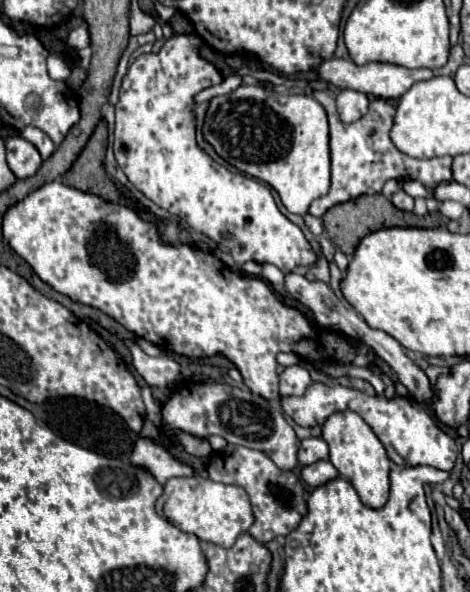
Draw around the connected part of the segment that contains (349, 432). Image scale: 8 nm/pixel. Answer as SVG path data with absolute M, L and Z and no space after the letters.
M352 410L336 412L326 418L322 424L322 438L330 446L330 462L338 470L342 478L346 478L358 492L360 500L370 506L370 508L380 508L388 500L388 472L390 472L390 462L386 456L386 450L374 430L360 418L360 414Z

